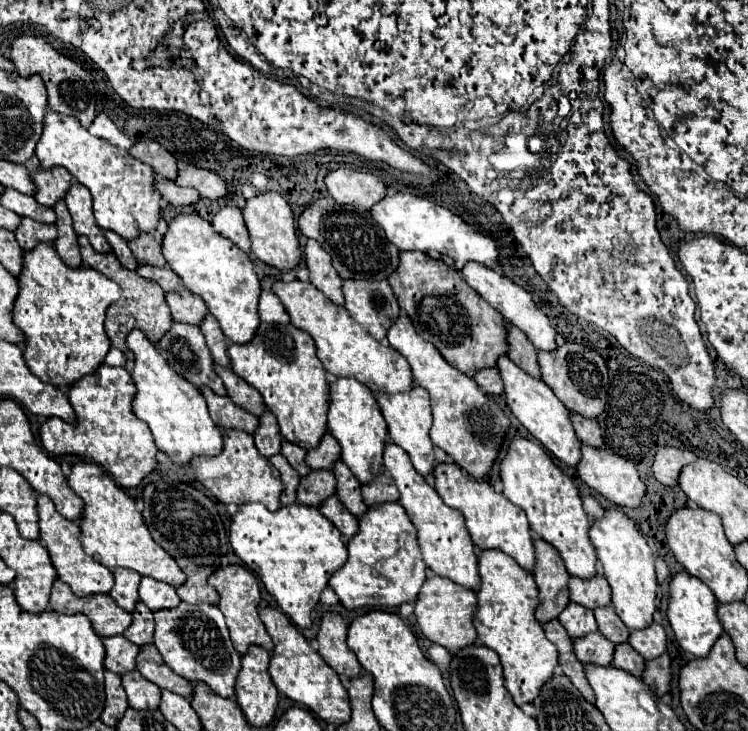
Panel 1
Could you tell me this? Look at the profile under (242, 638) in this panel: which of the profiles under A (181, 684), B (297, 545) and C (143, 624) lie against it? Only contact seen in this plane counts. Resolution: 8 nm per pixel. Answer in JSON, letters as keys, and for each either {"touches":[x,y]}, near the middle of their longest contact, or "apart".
{"A":"apart","B":{"touches":[254,575]},"C":"apart"}

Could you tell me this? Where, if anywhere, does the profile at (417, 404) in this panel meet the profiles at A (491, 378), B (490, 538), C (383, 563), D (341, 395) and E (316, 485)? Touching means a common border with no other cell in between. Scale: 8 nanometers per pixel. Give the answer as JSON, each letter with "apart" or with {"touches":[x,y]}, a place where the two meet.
{"A":"apart","B":{"touches":[433,471]},"C":"apart","D":{"touches":[383,417]},"E":"apart"}

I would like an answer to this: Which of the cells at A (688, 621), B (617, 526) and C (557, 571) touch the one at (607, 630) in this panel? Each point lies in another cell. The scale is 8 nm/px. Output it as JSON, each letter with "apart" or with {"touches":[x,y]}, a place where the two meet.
{"A":"apart","B":{"touches":[620,618]},"C":"apart"}

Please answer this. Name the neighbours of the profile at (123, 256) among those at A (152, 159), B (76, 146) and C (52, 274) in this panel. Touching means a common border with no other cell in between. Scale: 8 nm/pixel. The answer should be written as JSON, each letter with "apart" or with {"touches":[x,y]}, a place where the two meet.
{"A":"apart","B":{"touches":[117,234]},"C":"apart"}

